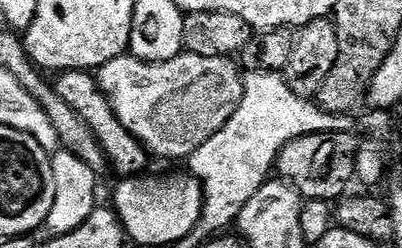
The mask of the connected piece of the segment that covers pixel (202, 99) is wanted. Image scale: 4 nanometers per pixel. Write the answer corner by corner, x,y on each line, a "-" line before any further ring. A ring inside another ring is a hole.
187,51
169,61
139,61
136,57
125,55
102,66
98,70
98,80
126,131
137,137
149,154
181,159
191,157
193,151
202,147
202,143
206,143
206,139
210,139
210,135
217,133
228,122
230,115
234,115
242,103
245,83
241,66
235,60
194,55

